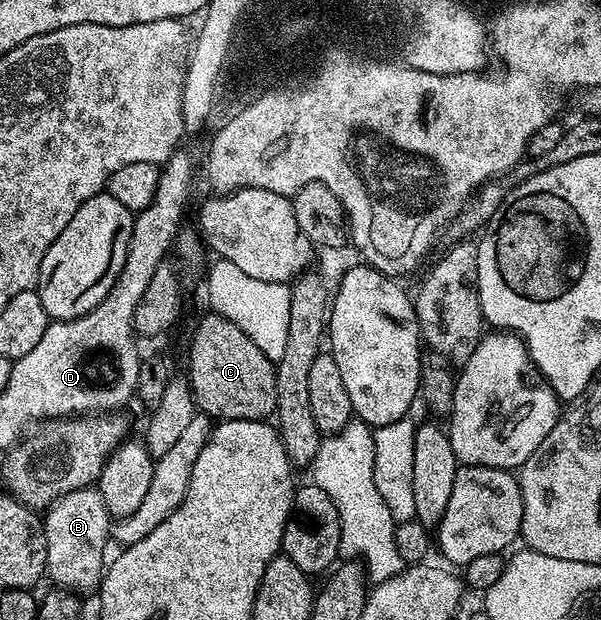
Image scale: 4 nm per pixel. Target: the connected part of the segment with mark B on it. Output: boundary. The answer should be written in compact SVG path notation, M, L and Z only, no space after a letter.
M92 486L90 488L81 488L79 490L73 490L69 494L65 494L61 498L57 498L51 504L51 507L46 509L45 515L42 517L43 529L45 530L45 554L47 555L47 571L45 573L46 579L52 580L53 585L58 586L60 589L69 590L72 588L72 593L78 594L77 592L87 592L90 590L98 589L100 580L103 579L105 571L105 559L103 560L103 551L107 548L107 540L109 544L109 537L113 532L113 518L107 512L105 502L101 502L101 494L99 493L98 487Z

